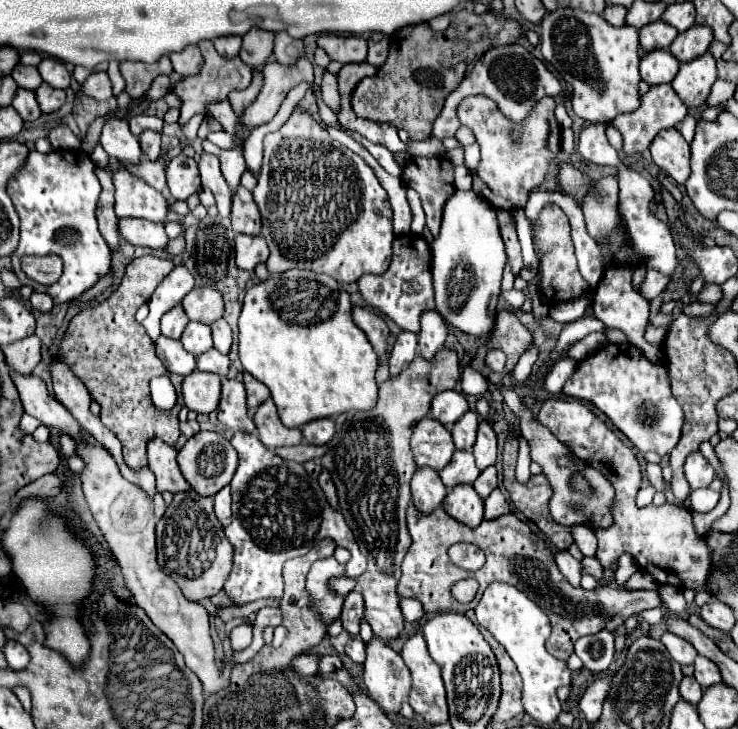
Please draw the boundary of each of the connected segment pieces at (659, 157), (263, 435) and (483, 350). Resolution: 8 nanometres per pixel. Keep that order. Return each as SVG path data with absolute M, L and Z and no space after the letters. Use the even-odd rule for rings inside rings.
M663 129L651 141L651 157L669 177L683 185L689 177L689 145L677 129Z
M267 399L265 403L261 403L257 407L255 425L257 425L257 431L259 431L259 439L269 449L277 449L277 447L283 447L283 445L299 445L303 441L303 435L301 435L299 429L283 427L273 399Z
M503 309L503 311L499 311L497 321L495 321L495 335L491 335L491 339L479 347L477 357L473 359L471 367L479 369L479 373L483 377L487 377L489 381L501 385L501 377L513 371L513 367L517 365L523 351L527 351L531 345L533 345L531 331L519 321L519 317L513 311ZM491 349L503 349L503 353L507 355L507 363L505 363L503 371L491 371L485 365L485 355Z

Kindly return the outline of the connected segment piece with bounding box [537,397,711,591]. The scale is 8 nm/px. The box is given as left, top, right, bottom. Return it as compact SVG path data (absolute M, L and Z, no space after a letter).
M547 399L541 405L537 419L549 427L549 431L561 441L571 443L571 451L581 457L587 465L601 471L615 487L615 501L611 505L613 511L613 527L609 529L593 529L599 539L597 559L605 569L605 579L613 579L613 571L609 565L619 559L623 553L635 557L641 569L649 571L651 577L663 585L673 585L679 589L701 589L703 579L707 579L707 571L711 565L711 553L707 551L707 543L695 535L691 513L685 507L677 505L649 505L639 509L635 505L635 495L641 487L641 467L633 451L583 403L577 399Z

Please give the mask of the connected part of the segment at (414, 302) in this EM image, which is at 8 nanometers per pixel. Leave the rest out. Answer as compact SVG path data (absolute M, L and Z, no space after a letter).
M415 233L399 235L393 241L393 259L385 273L363 275L359 279L359 291L369 307L391 317L403 331L419 333L419 317L423 311L435 309L431 287L431 247Z

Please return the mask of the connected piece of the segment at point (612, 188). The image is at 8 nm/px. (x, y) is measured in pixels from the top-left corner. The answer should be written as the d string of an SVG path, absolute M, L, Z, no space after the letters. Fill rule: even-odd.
M608 175L598 180L583 199L587 231L593 239L601 240L603 245L604 239L611 236L619 224L618 195L617 176Z

